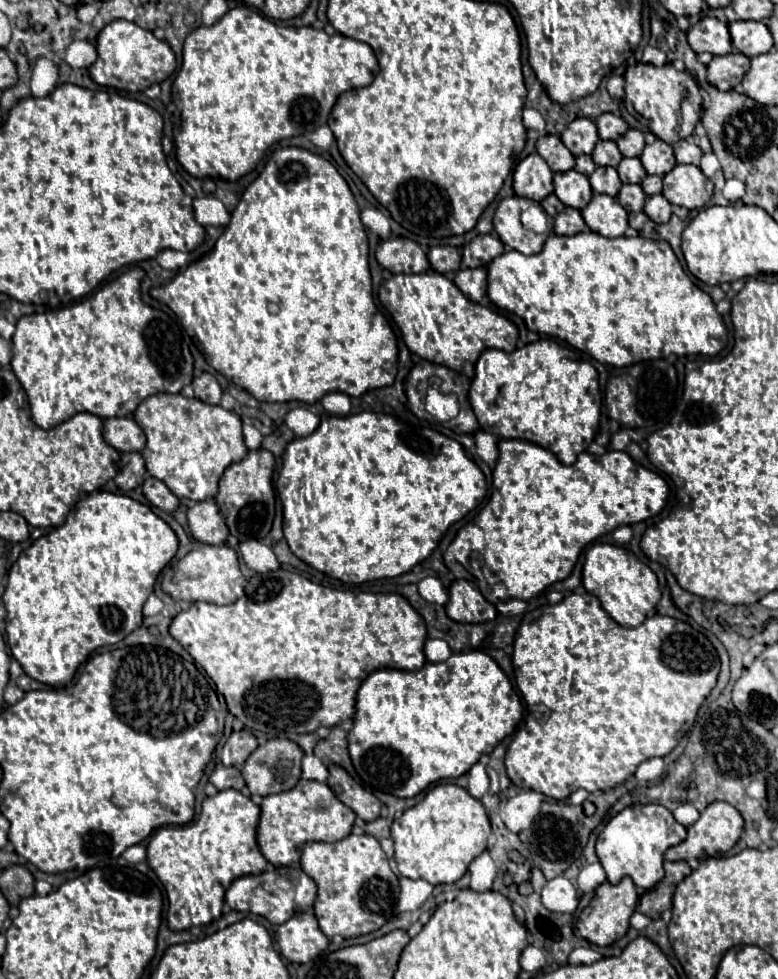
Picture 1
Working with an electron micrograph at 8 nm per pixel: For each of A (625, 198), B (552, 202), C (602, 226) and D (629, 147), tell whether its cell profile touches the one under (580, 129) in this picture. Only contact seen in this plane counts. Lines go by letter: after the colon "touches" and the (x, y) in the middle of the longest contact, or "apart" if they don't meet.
A: apart
B: apart
C: apart
D: apart

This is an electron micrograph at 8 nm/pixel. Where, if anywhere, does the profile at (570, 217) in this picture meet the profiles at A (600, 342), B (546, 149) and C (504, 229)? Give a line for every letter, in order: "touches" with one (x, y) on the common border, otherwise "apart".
A: touches (570, 235)
B: apart
C: touches (552, 224)

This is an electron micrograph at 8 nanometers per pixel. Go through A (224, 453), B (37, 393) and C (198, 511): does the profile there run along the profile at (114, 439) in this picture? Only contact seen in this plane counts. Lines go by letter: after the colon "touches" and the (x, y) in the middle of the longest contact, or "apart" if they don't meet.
A: touches (142, 430)
B: touches (117, 416)
C: apart

